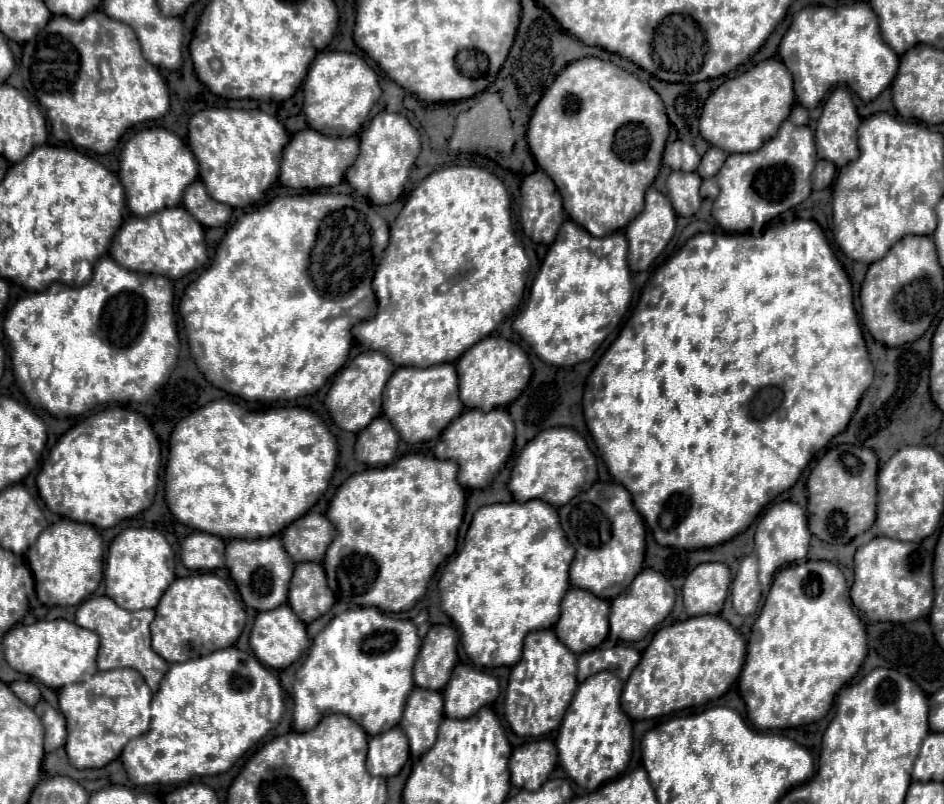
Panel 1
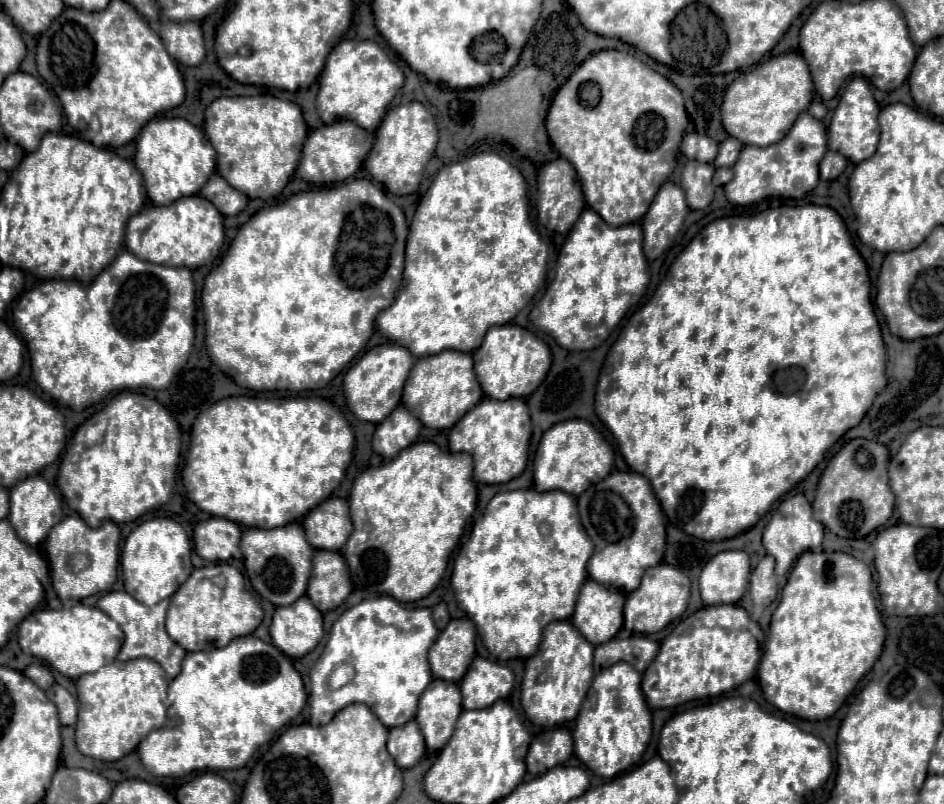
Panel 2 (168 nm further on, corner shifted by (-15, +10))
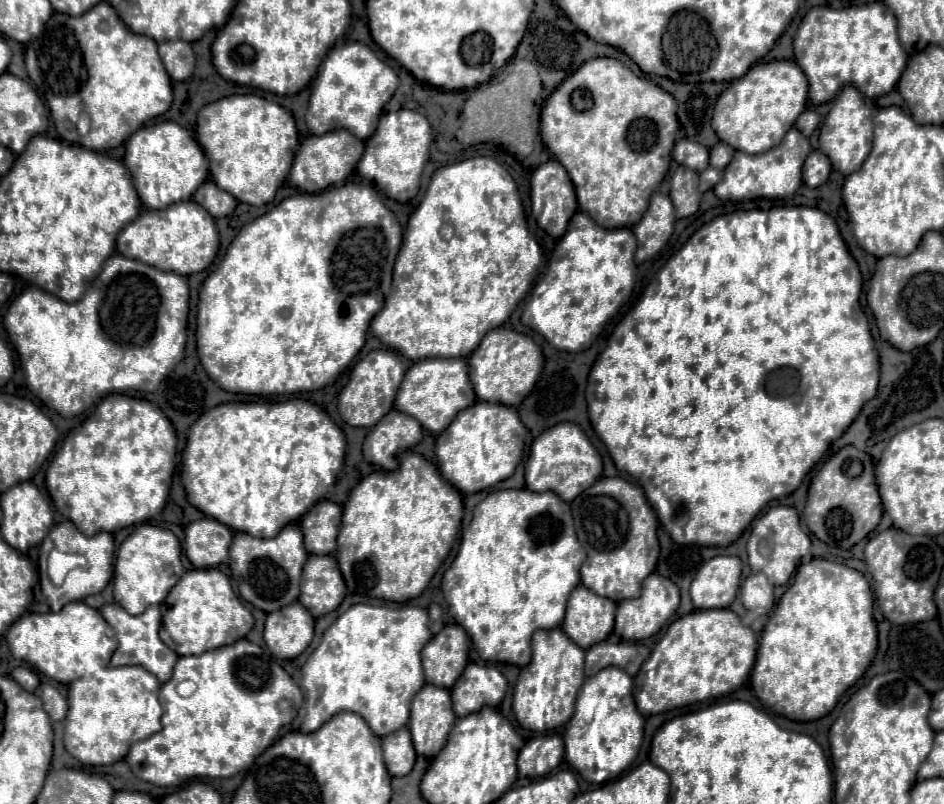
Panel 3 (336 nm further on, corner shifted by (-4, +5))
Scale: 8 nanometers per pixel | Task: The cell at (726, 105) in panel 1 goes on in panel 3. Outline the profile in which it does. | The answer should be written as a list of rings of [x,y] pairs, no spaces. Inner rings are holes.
[[[795,61],[755,63],[745,77],[733,81],[717,99],[711,127],[717,137],[737,151],[765,153],[793,127],[807,105],[807,79]]]

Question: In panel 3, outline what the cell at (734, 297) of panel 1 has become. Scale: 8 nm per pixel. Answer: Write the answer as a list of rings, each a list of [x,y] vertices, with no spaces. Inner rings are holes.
[[[813,207],[733,211],[715,217],[695,231],[685,247],[657,273],[633,311],[615,327],[607,349],[599,355],[589,373],[589,419],[599,439],[607,445],[617,469],[629,473],[645,489],[649,505],[675,543],[727,547],[737,541],[769,501],[791,495],[801,485],[809,469],[855,421],[863,403],[873,399],[879,381],[879,355],[873,345],[867,315],[859,305],[861,287],[859,265],[851,257],[837,223],[825,211]]]

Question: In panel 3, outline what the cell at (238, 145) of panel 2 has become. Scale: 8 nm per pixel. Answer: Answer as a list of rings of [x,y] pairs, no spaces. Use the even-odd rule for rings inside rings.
[[[231,95],[205,105],[197,115],[197,141],[209,159],[211,179],[249,205],[265,205],[275,197],[299,147],[291,111],[259,95]]]

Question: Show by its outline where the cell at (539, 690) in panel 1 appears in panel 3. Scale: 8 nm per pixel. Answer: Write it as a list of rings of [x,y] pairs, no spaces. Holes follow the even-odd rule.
[[[559,627],[557,629],[541,629],[533,633],[531,639],[533,659],[527,667],[521,669],[517,685],[513,689],[513,711],[523,729],[531,731],[555,731],[565,725],[575,707],[577,693],[583,685],[583,659],[585,651],[577,647]]]

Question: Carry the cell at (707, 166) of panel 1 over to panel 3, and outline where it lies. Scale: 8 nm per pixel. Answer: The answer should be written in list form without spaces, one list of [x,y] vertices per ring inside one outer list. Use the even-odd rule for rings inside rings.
[[[717,143],[711,149],[711,167],[715,167],[717,171],[723,171],[729,165],[733,153],[735,153],[735,149],[729,147],[727,143]]]

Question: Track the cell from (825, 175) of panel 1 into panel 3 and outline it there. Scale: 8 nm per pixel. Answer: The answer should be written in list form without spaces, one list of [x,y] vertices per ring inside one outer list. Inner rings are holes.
[[[811,151],[803,163],[803,183],[807,187],[819,187],[829,179],[831,163],[821,155],[821,151]]]

